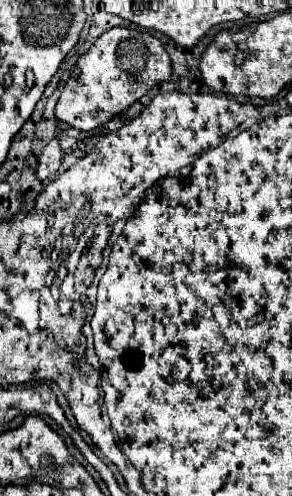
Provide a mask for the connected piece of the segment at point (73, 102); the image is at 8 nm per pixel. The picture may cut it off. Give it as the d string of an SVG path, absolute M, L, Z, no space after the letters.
M112 27L78 59L80 75L70 79L56 103L56 119L70 123L74 129L92 131L112 117L120 115L154 85L168 81L172 75L170 57L162 41L146 31Z

